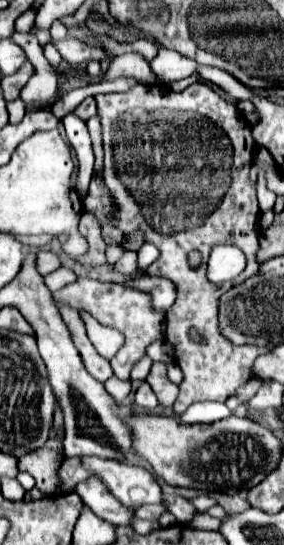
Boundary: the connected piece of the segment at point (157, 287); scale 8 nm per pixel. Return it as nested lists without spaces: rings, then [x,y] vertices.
[[[141,275],[141,277],[135,277],[131,281],[125,281],[123,285],[131,287],[131,289],[137,289],[137,291],[149,291],[153,309],[157,309],[161,313],[165,313],[175,301],[175,285],[165,277]]]

